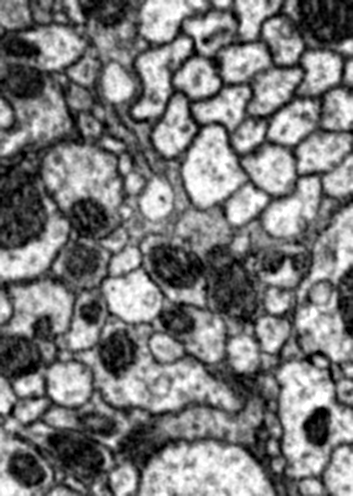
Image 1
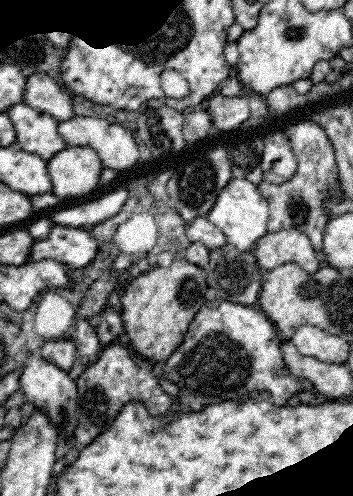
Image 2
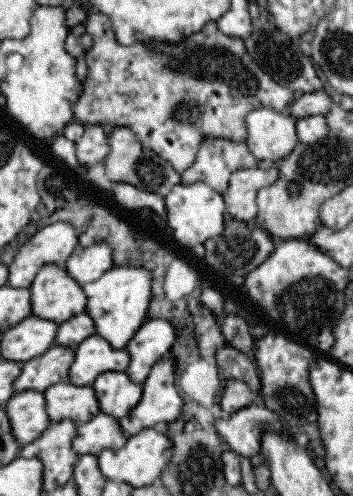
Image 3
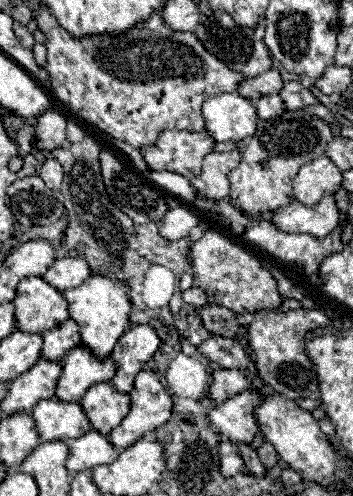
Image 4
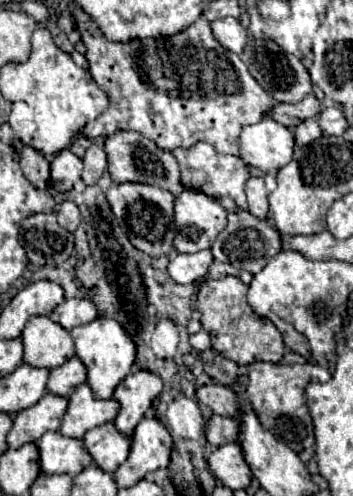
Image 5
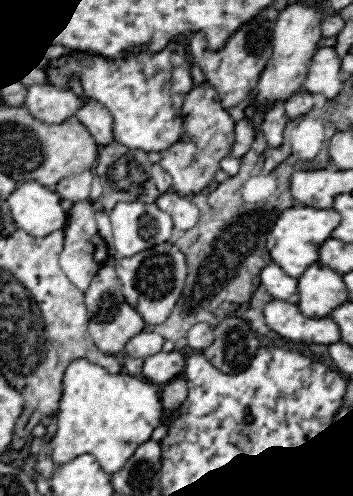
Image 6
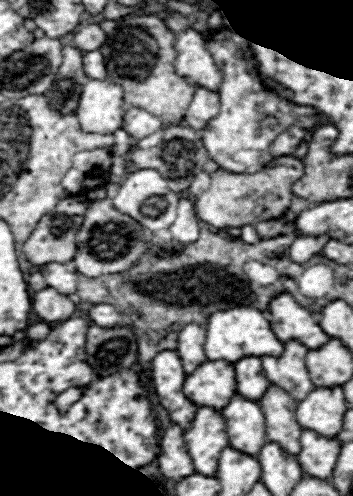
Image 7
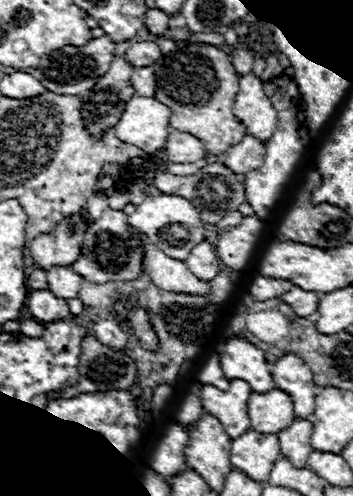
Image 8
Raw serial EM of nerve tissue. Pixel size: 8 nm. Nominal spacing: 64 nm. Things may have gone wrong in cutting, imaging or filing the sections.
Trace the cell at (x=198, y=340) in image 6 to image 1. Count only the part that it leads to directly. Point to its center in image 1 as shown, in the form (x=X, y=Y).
(x=277, y=301)

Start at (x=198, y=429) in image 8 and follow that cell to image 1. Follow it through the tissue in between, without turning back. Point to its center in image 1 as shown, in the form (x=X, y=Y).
(x=272, y=87)

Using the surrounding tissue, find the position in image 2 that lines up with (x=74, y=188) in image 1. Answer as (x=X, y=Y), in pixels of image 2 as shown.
(x=170, y=321)

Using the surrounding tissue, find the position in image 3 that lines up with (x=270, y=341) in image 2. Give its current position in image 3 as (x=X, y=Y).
(x=317, y=246)

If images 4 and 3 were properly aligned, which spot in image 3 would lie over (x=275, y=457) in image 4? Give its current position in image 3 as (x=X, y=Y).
(x=267, y=478)

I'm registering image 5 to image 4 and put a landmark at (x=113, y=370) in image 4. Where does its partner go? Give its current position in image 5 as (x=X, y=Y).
(x=121, y=405)

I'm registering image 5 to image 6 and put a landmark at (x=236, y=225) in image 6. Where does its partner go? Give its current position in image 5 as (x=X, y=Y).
(x=143, y=311)

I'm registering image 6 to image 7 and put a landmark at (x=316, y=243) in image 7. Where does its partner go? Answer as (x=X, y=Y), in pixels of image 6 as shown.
(x=279, y=122)

